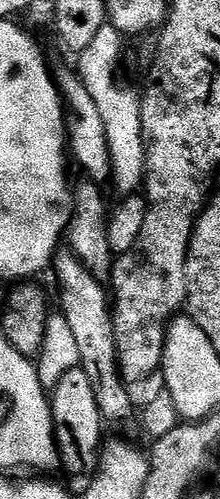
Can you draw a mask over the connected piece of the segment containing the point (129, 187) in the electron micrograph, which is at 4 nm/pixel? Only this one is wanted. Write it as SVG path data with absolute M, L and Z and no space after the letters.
M106 23L98 35L91 40L90 46L78 54L78 71L86 90L94 97L102 122L106 126L106 138L110 138L110 158L112 159L111 183L116 184L121 194L136 194L145 187L148 167L146 141L142 134L142 114L140 96L132 88L120 81L120 63L124 60L126 38L114 25Z

